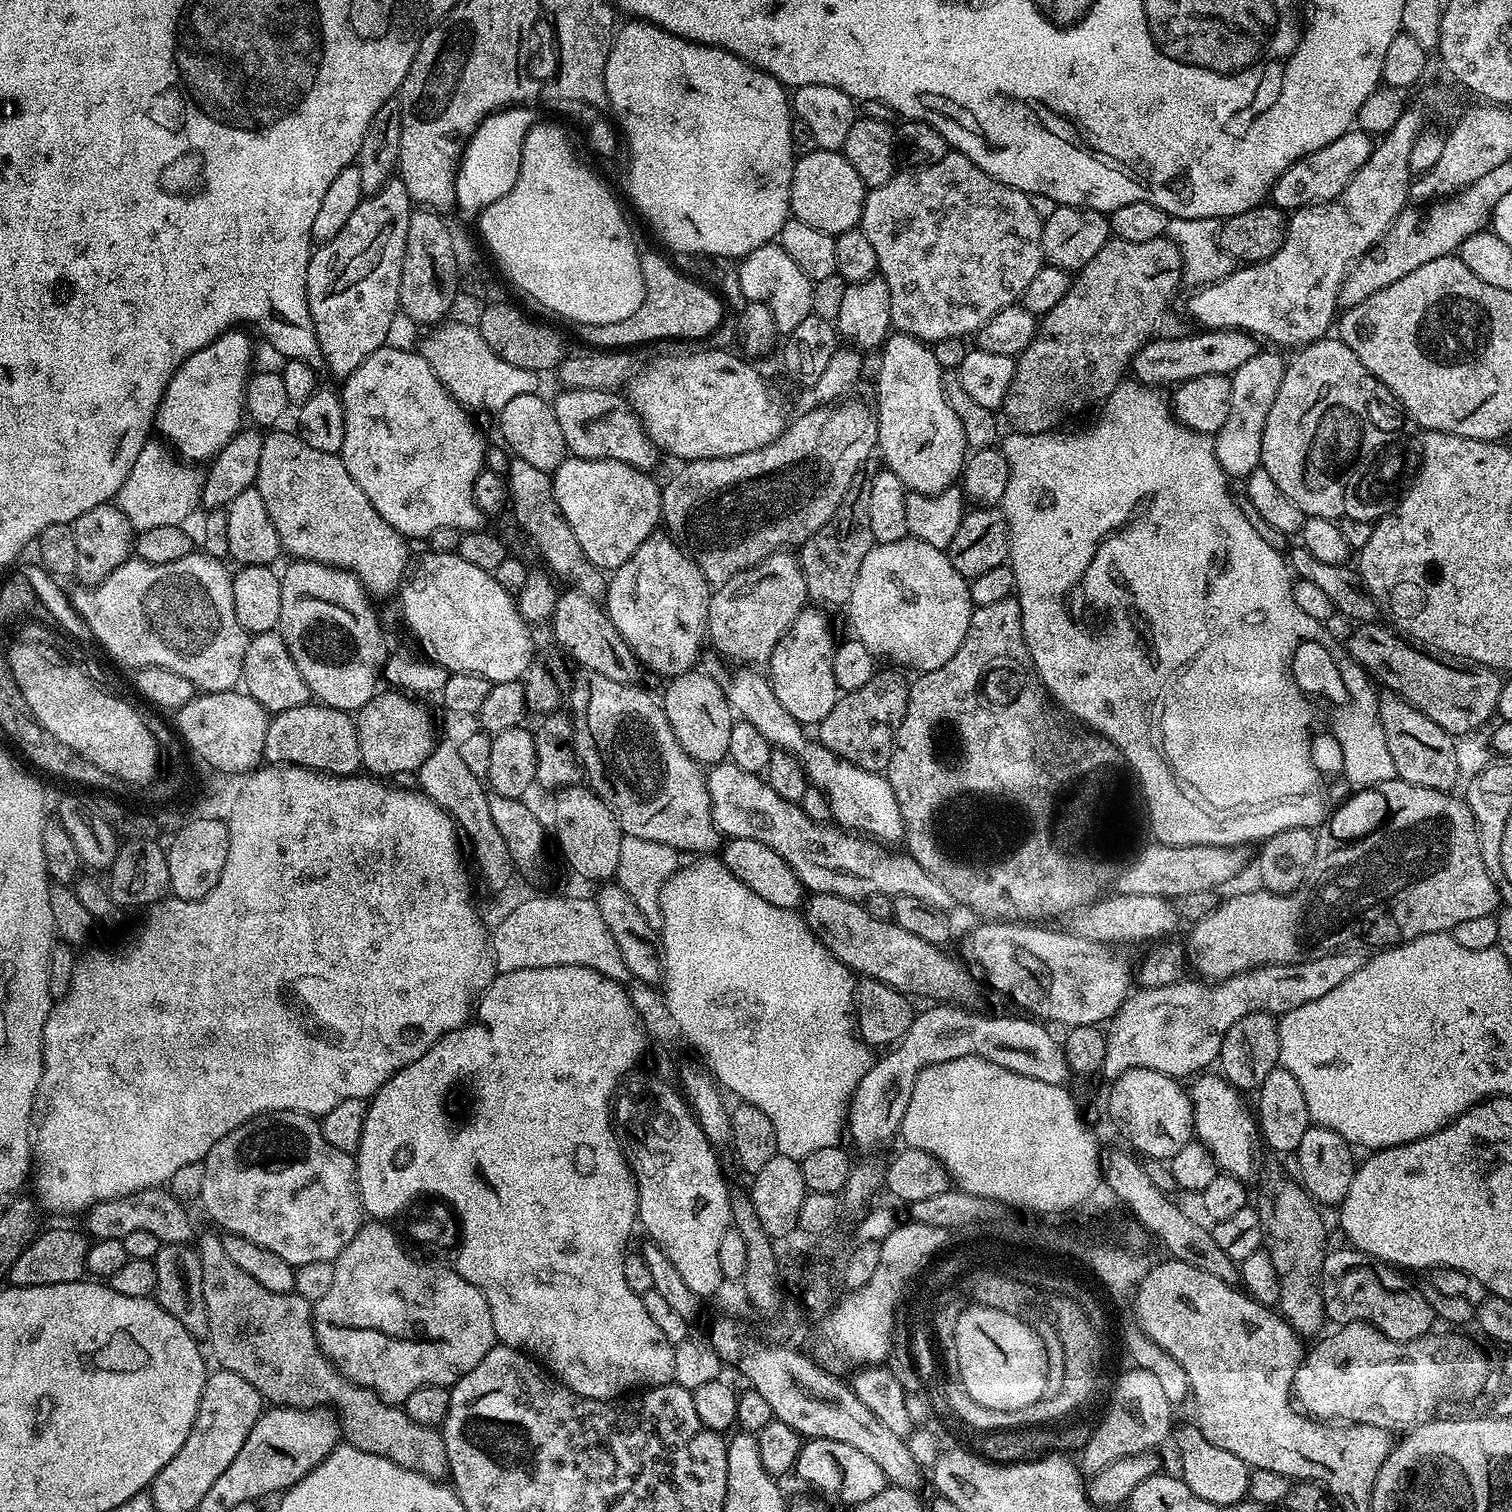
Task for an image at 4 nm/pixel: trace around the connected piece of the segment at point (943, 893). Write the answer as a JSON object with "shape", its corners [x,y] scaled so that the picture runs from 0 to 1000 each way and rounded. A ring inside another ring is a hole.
{"shape":[[[472,505],[467,513],[474,548],[481,554],[499,554],[499,557],[509,560],[512,565],[517,565],[535,591],[546,590],[567,597],[573,595],[576,590],[589,593],[601,593],[622,603],[630,603],[631,596],[626,586],[610,575],[604,567],[600,565],[589,566],[584,563],[587,562],[575,555],[568,554],[553,546],[540,545],[528,532],[515,528],[505,513],[491,509],[487,505]]]}

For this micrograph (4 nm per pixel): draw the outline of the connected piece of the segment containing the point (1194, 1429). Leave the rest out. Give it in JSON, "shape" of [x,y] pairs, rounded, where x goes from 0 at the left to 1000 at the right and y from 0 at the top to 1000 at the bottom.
{"shape":[[[786,940],[782,944],[778,944],[776,946],[775,954],[780,962],[780,976],[784,983],[787,983],[788,988],[803,995],[819,995],[825,990],[827,971],[813,960],[800,954],[790,941]]]}

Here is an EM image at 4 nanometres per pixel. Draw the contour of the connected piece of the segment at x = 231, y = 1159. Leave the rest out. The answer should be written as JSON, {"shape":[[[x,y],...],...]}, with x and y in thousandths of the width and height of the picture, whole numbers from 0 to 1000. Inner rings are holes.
{"shape":[[[177,735],[175,738],[169,738],[165,742],[157,745],[157,747],[149,750],[147,755],[142,755],[139,763],[136,763],[134,769],[136,774],[136,780],[134,781],[132,796],[135,796],[138,806],[144,810],[142,812],[149,812],[147,813],[149,815],[159,817],[176,827],[181,827],[181,829],[184,829],[184,832],[187,832],[190,836],[198,837],[204,835],[222,834],[222,831],[226,829],[228,825],[233,821],[234,816],[237,816],[239,809],[239,800],[238,789],[235,787],[235,769],[233,763],[227,762],[218,758],[218,755],[213,753],[212,741],[208,738],[203,738],[199,735]]]}

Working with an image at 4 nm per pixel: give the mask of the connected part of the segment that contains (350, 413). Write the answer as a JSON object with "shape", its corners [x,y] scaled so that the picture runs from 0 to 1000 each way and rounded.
{"shape":[[[255,229],[247,231],[247,234],[243,235],[227,252],[226,265],[228,268],[228,289],[226,290],[226,296],[224,300],[225,305],[229,308],[231,316],[234,316],[234,319],[237,319],[239,327],[242,327],[242,329],[245,329],[247,337],[250,337],[251,342],[261,352],[264,352],[265,354],[268,356],[273,356],[272,354],[282,356],[284,353],[287,353],[287,351],[292,351],[292,348],[304,349],[305,353],[314,352],[319,347],[317,346],[321,346],[321,344],[320,339],[313,332],[313,316],[316,316],[316,313],[320,310],[321,292],[317,292],[317,287],[315,286],[314,283],[310,278],[309,274],[310,273],[308,270],[294,257],[292,253],[288,249],[287,245],[282,241],[282,237],[275,231],[269,233],[267,230],[259,229]]]}

